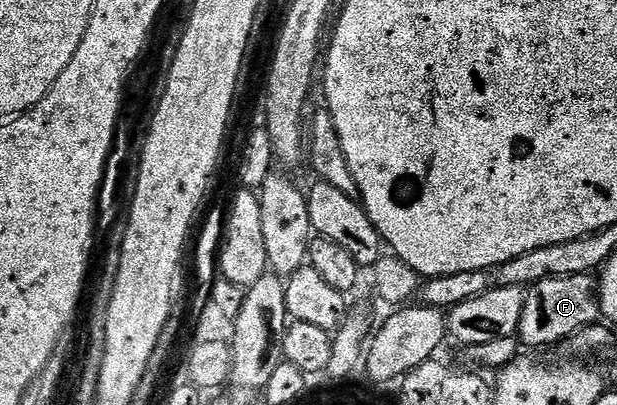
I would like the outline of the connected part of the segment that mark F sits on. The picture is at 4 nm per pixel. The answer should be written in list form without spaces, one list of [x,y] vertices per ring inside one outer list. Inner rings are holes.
[[[592,273],[544,278],[528,287],[517,334],[524,345],[526,342],[529,346],[553,346],[564,338],[572,339],[588,326],[598,325],[601,317],[599,282]]]

